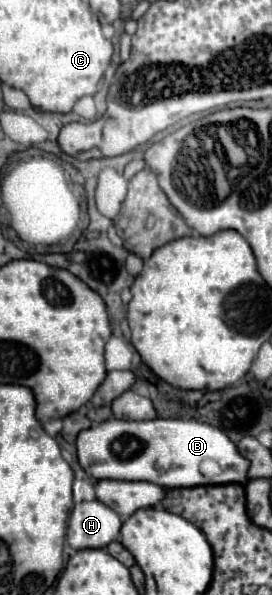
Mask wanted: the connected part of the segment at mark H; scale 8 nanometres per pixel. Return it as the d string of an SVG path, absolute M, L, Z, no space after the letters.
M98 501L76 503L68 521L68 545L72 549L106 549L120 533L122 519Z

